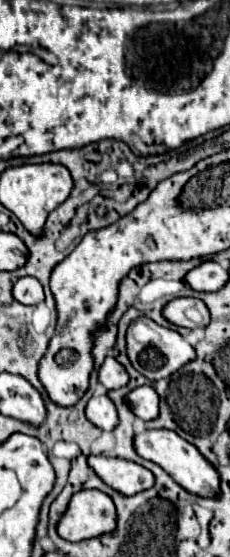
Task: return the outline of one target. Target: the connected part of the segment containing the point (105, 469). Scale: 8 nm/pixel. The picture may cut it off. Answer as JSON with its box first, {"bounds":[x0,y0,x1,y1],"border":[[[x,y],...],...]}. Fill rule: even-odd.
{"bounds":[88,455,154,495],"border":[[[90,455],[88,465],[106,485],[110,485],[122,495],[136,495],[154,485],[152,471],[148,471],[146,467],[134,461],[112,459],[104,455]]]}

